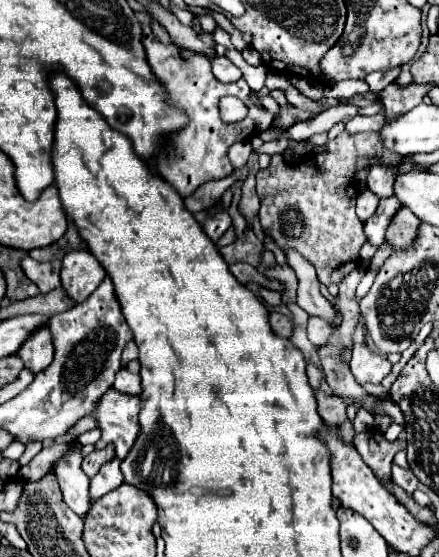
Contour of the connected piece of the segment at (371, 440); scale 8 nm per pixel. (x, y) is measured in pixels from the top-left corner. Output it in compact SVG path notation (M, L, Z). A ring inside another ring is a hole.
M372 427L358 433L354 437L354 445L380 483L392 481L392 459L400 449L406 449L406 439L400 437L396 441L388 441L380 429Z

